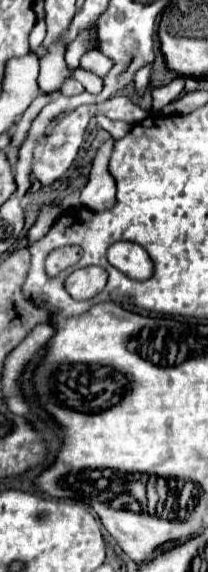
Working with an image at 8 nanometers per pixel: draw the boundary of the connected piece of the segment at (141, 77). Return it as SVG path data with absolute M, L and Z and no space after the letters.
M153 64L144 66L140 69L134 77L134 85L136 89L137 97L143 96L146 91L146 88L149 84L150 74L152 71Z

